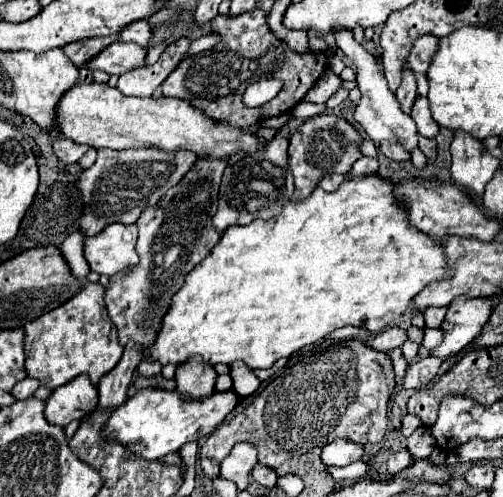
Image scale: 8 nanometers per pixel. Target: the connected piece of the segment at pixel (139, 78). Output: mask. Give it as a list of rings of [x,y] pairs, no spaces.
[[[178,39],[174,45],[170,45],[160,59],[154,65],[140,67],[136,71],[128,71],[118,79],[118,89],[124,95],[138,95],[138,97],[150,97],[156,93],[156,89],[166,81],[166,77],[176,69],[182,55],[186,53],[190,41]]]

